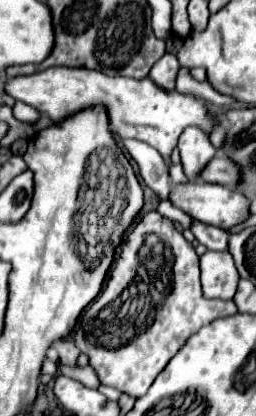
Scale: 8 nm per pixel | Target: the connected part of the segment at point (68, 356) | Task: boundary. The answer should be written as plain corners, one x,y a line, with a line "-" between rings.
59,340
53,344
53,348
57,350
61,364
63,366
77,366
77,358
79,358
79,350
75,348
75,344
71,340

